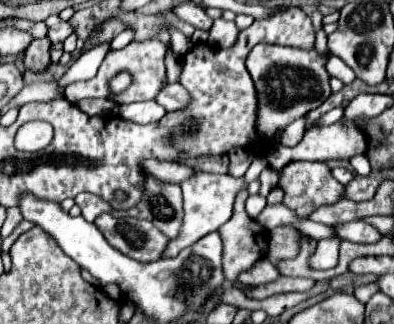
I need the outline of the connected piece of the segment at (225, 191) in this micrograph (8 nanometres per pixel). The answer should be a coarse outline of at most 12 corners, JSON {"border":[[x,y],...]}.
{"border":[[265,157],[243,177],[198,172],[180,182],[184,220],[162,258],[174,258],[232,216],[236,194],[259,178]]}

